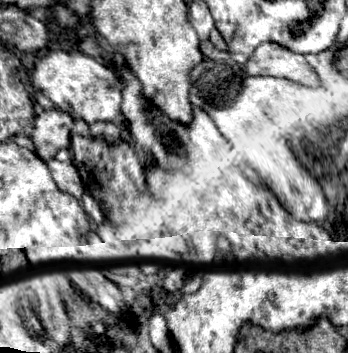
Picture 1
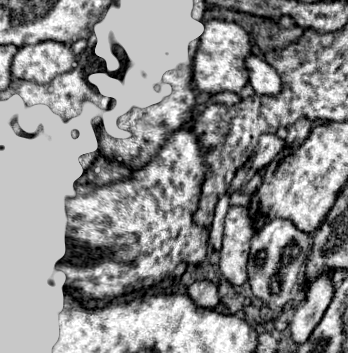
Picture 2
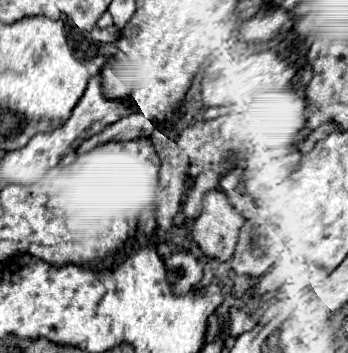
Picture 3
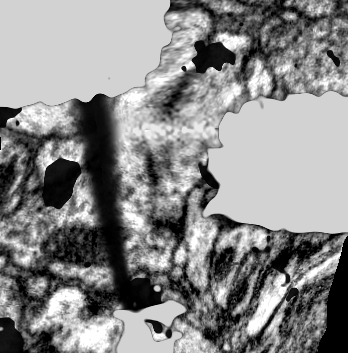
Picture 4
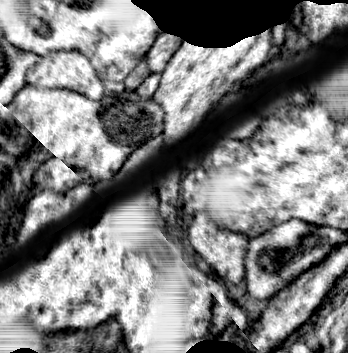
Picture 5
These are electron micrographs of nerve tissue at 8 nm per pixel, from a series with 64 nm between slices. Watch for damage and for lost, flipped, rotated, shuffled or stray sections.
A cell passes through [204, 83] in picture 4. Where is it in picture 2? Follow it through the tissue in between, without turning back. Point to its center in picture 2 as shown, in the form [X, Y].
[218, 65]

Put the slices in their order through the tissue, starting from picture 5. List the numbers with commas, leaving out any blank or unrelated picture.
5, 1, 3, 2, 4

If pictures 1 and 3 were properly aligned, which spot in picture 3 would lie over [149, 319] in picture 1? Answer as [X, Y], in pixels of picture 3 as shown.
[219, 313]

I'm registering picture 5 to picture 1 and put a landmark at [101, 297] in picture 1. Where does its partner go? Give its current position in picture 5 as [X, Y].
[287, 320]

